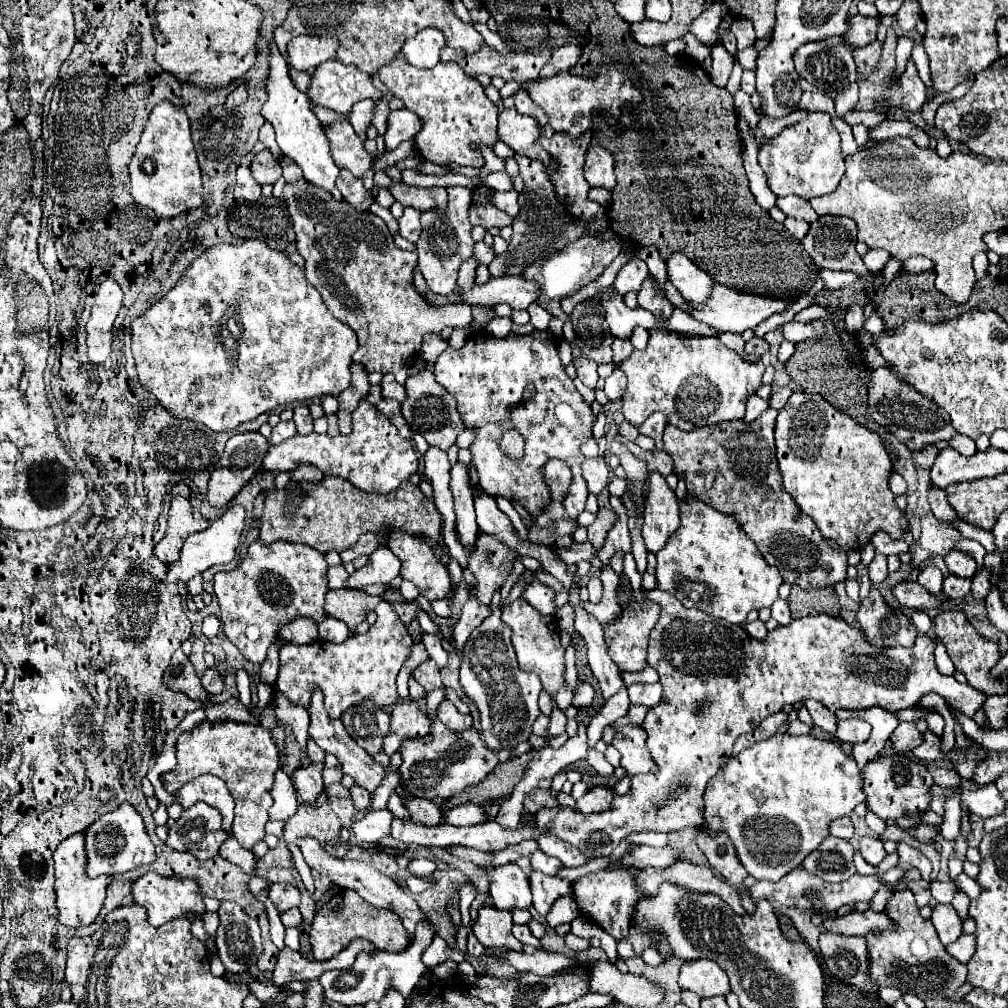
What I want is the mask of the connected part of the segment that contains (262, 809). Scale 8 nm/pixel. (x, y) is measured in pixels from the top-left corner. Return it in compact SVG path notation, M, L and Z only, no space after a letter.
M203 721L189 731L183 731L175 743L177 749L177 767L161 775L161 783L169 795L175 795L187 781L193 777L211 773L225 781L229 793L235 799L235 821L233 837L245 847L251 849L257 841L265 837L265 823L269 821L267 809L273 805L271 787L275 773L279 769L277 747L271 741L271 735L261 725L237 723L237 721Z

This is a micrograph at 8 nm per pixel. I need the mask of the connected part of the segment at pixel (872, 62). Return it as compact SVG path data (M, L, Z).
M873 41L869 43L869 47L854 48L853 57L857 65L859 77L869 77L873 73L873 69L879 63L881 57L881 43Z

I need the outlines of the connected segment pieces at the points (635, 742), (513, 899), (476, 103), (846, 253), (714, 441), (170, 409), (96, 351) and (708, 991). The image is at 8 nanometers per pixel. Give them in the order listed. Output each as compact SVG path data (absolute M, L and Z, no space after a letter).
M623 725L617 729L611 745L623 755L621 767L629 775L637 773L657 773L657 765L649 759L649 749L645 747L645 731L637 725Z
M515 863L487 869L491 877L489 893L495 899L497 909L511 911L511 909L527 909L531 905L529 879Z
M401 53L389 65L379 71L381 81L387 89L403 99L405 107L419 115L423 121L421 131L415 135L415 145L419 155L435 165L459 163L465 167L481 169L485 165L479 145L489 149L497 143L497 107L487 99L481 83L467 73L457 63L439 63L435 71L421 71L409 67Z
M819 217L811 229L809 229L809 235L805 235L803 239L803 247L805 251L813 257L813 261L823 267L823 269L831 269L831 271L853 271L857 273L859 277L863 279L875 279L875 281L881 281L883 275L881 273L871 273L863 259L857 255L855 251L855 243L857 243L857 229L855 229L855 223L849 219L849 217Z
M769 407L751 423L733 419L693 431L681 431L667 423L663 449L673 459L673 473L685 479L689 495L733 517L747 537L755 541L763 559L781 573L785 583L805 591L833 587L847 579L847 551L825 539L813 519L783 489L775 459L775 417L777 411Z
M245 239L237 245L221 243L221 245L205 249L185 269L185 273L177 281L177 285L167 295L163 295L159 301L155 301L145 313L141 313L137 319L133 319L129 329L131 329L131 351L133 351L133 357L135 357L135 369L137 369L137 375L139 375L139 383L159 399L159 403L165 407L165 411L171 417L203 423L205 427L209 427L211 431L217 431L217 433L235 431L241 423L251 421L255 417L259 417L261 413L267 413L267 411L271 411L279 405L305 401L305 399L321 399L325 395L337 397L341 391L345 391L349 387L351 355L357 351L355 331L329 313L329 309L325 307L319 291L305 279L303 269L293 265L289 261L289 257L285 257L285 253L269 249L259 239Z
M113 279L99 285L91 317L87 321L87 355L93 363L105 363L111 355L111 329L121 309L123 291Z
M711 959L687 961L679 975L681 989L693 991L699 997L715 997L729 993L729 977Z

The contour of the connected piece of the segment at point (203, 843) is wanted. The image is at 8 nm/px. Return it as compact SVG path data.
M199 801L189 807L169 829L167 845L205 861L219 853L219 847L225 839L227 835L221 831L221 813Z

